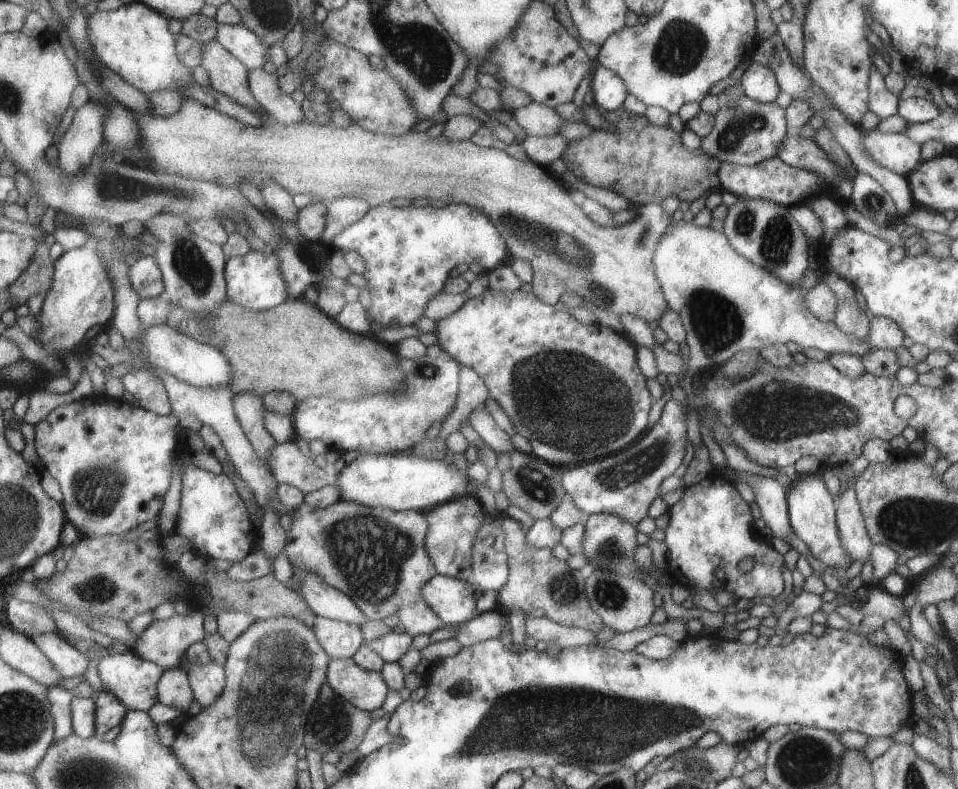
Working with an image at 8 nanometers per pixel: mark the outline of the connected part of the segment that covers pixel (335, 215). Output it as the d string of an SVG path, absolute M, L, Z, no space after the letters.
M341 197L328 205L328 223L322 236L322 244L328 248L334 238L348 226L362 221L372 206L359 197Z

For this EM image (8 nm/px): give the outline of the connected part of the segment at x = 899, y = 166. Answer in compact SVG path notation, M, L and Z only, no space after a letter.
M863 131L864 149L877 165L907 178L920 163L920 145L901 133Z

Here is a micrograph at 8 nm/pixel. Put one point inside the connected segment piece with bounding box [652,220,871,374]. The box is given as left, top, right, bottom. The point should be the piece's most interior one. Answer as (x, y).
(727, 304)

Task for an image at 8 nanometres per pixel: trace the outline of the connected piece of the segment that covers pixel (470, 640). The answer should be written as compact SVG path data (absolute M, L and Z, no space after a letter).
M498 611L480 613L476 618L471 619L463 626L459 626L453 638L457 637L464 647L499 638L503 628L509 629L510 615L511 612L508 612L508 616L505 617Z

